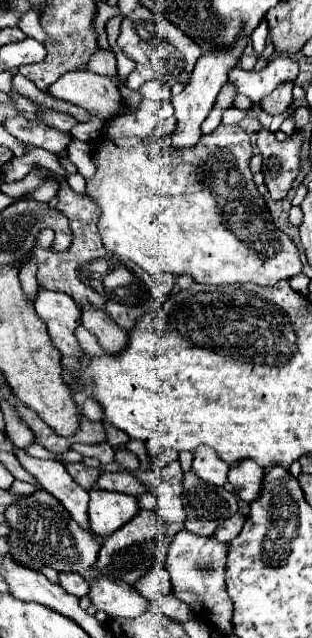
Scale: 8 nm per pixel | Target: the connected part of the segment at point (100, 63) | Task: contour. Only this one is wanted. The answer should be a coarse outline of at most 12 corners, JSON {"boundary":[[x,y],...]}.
{"boundary":[[96,51],[88,69],[98,75],[116,77],[116,85],[124,85],[116,71],[112,51]]}

